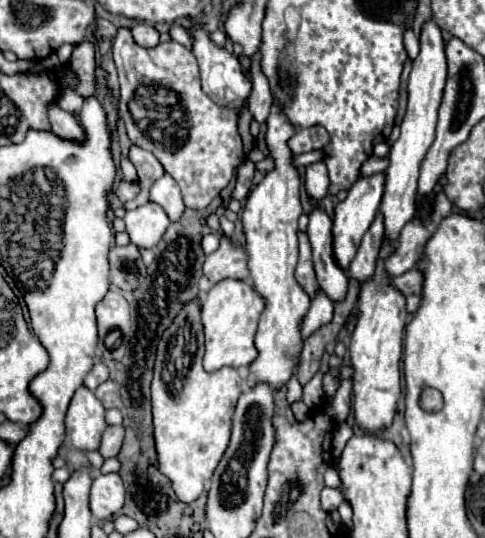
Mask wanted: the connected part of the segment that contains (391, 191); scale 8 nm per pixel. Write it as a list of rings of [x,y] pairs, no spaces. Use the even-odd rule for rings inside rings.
[[[434,18],[422,24],[420,32],[420,54],[412,62],[412,72],[408,78],[408,110],[402,120],[402,134],[390,146],[390,166],[386,168],[384,176],[384,198],[380,204],[380,212],[384,214],[384,236],[396,242],[400,230],[412,216],[416,214],[416,188],[418,188],[418,170],[434,142],[434,128],[436,128],[436,112],[442,100],[444,82],[446,82],[446,54],[444,54],[444,38],[442,30],[434,22]]]

